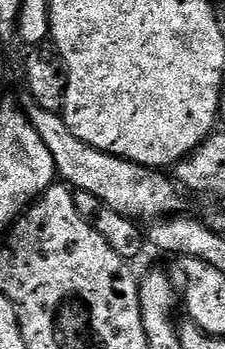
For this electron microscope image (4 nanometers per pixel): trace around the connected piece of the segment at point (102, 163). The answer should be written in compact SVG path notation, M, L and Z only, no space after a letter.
M27 91L22 92L19 105L28 116L32 127L38 132L39 139L46 144L47 151L51 152L60 180L76 192L95 195L95 199L103 199L103 203L107 203L107 207L134 219L142 219L141 217L160 219L186 212L186 194L178 188L172 176L164 177L166 175L164 172L149 169L145 165L116 157L110 153L104 153L91 147L90 144L83 143L67 127L62 114L39 107L35 103L34 97Z

